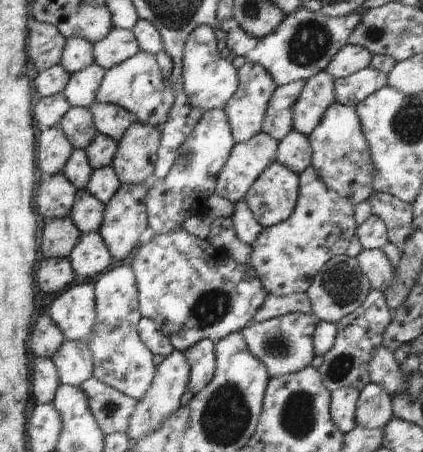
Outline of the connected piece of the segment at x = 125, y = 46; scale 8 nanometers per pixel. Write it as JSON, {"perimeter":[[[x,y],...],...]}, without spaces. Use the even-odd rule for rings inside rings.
{"perimeter":[[[111,27],[109,34],[92,44],[94,64],[110,69],[139,54],[140,48],[132,30]]]}

